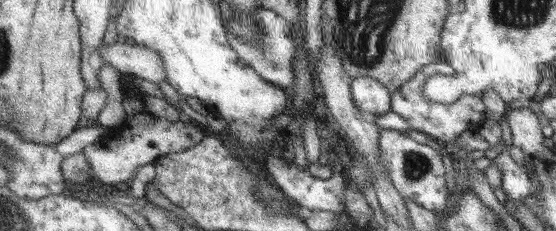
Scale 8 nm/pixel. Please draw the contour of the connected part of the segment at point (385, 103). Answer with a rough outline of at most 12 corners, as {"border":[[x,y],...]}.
{"border":[[356,76],[354,104],[369,120],[391,111],[391,92],[380,80]]}

